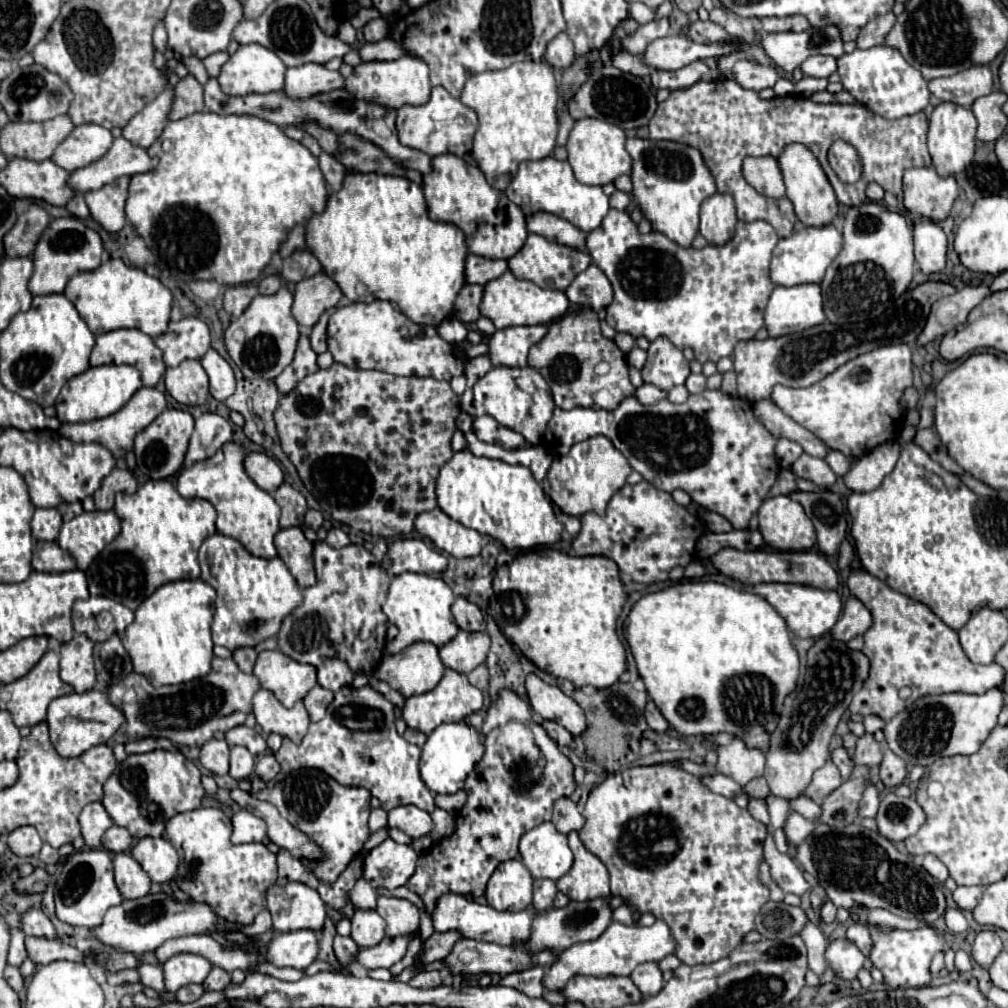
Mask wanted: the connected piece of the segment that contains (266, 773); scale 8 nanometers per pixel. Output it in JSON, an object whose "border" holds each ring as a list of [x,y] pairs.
{"border":[[[267,751],[261,759],[257,759],[255,763],[255,773],[267,783],[271,779],[275,779],[275,775],[279,773],[279,763],[275,759],[275,755],[271,751]]]}

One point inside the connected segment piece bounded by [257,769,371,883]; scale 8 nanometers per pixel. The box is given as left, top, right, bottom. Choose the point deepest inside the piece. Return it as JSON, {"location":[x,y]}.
{"location":[335,816]}

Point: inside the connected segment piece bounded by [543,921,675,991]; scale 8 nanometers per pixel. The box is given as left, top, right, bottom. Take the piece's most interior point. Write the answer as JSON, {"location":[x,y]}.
{"location":[620,949]}

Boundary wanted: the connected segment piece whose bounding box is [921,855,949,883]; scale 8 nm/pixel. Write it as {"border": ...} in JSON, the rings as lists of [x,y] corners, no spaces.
{"border":[[[925,855],[923,861],[921,861],[921,867],[933,875],[939,883],[945,883],[945,879],[949,877],[947,873],[947,867],[943,867],[943,863],[939,863],[939,859],[935,859],[935,855]]]}

